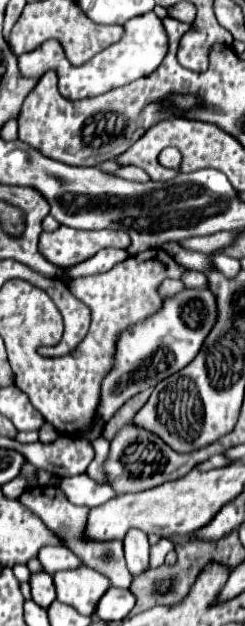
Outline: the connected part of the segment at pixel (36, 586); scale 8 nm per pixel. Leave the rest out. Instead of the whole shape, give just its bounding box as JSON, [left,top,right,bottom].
[31,573,57,609]

